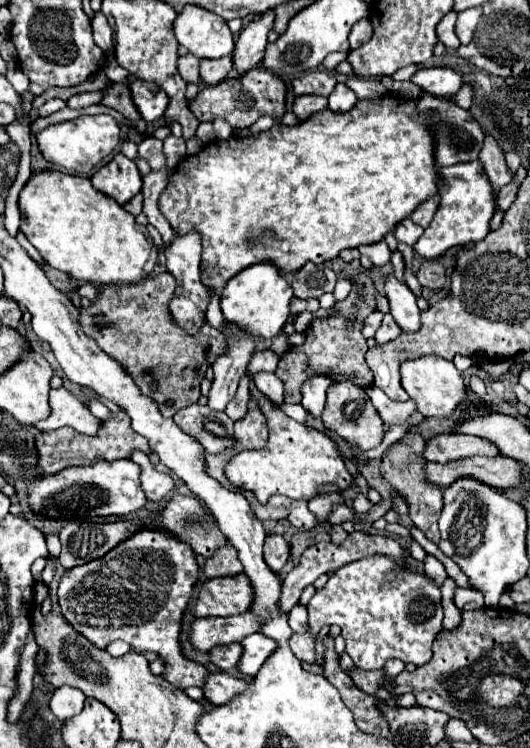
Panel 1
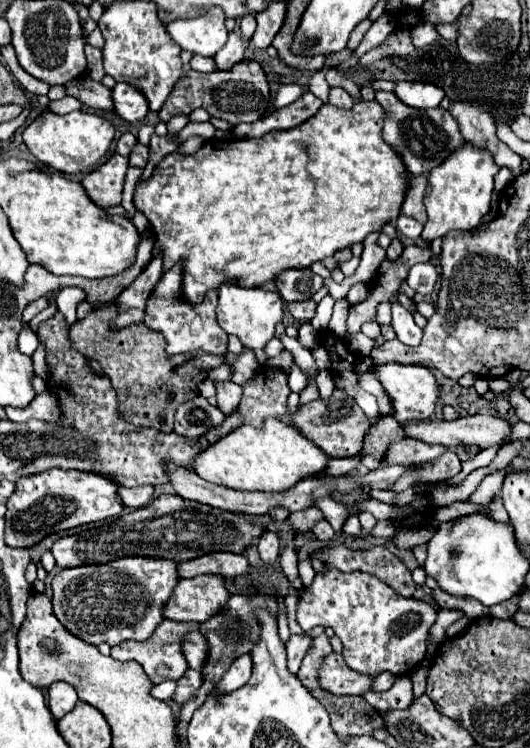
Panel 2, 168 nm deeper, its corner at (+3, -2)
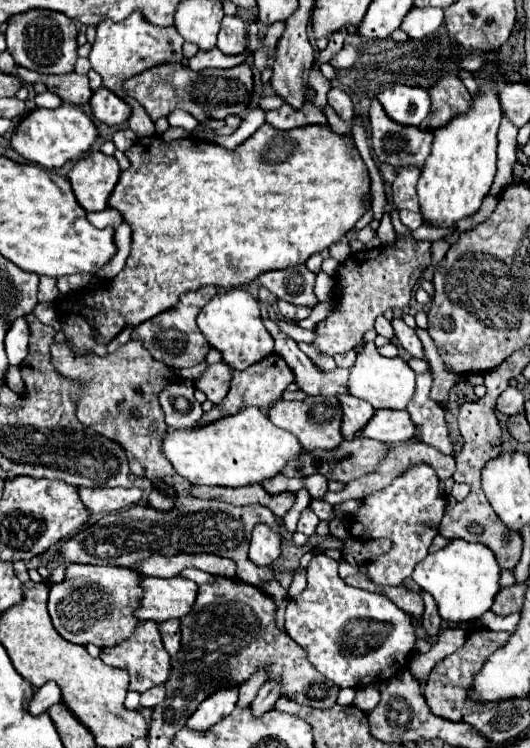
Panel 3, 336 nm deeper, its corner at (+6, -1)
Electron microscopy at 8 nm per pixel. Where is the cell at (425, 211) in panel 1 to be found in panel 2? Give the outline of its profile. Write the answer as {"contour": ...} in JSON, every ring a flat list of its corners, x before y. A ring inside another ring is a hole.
{"contour":[[417,175,409,179,409,191,405,197,405,203,401,207,401,211,409,217,413,217,415,221,419,221,421,225,427,221,427,213,425,213,425,187,427,187,427,175]]}

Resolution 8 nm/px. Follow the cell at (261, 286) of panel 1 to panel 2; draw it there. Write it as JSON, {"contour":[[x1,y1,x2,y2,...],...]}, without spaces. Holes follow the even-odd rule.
{"contour":[[225,281,219,287,219,305,217,305,217,321,225,333,237,335,241,343,257,353,259,363,265,363,263,347,273,339,277,323,285,317,283,299,277,291,267,291,261,287,241,287,237,281]]}

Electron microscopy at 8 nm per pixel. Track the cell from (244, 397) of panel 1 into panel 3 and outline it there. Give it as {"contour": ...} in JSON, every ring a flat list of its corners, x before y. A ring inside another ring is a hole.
{"contour":[[224,362,208,366,198,378,194,378,194,388,204,392,206,398,214,404,218,404,230,390,232,370,224,366]]}

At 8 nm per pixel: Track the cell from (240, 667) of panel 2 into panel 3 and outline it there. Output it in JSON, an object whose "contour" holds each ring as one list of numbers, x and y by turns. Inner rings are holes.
{"contour":[[220,690,220,692,212,694,186,720,186,726,190,730,206,732,208,728,212,728,216,722,220,722,224,716,228,716,234,710,236,698,238,698,238,690]]}

